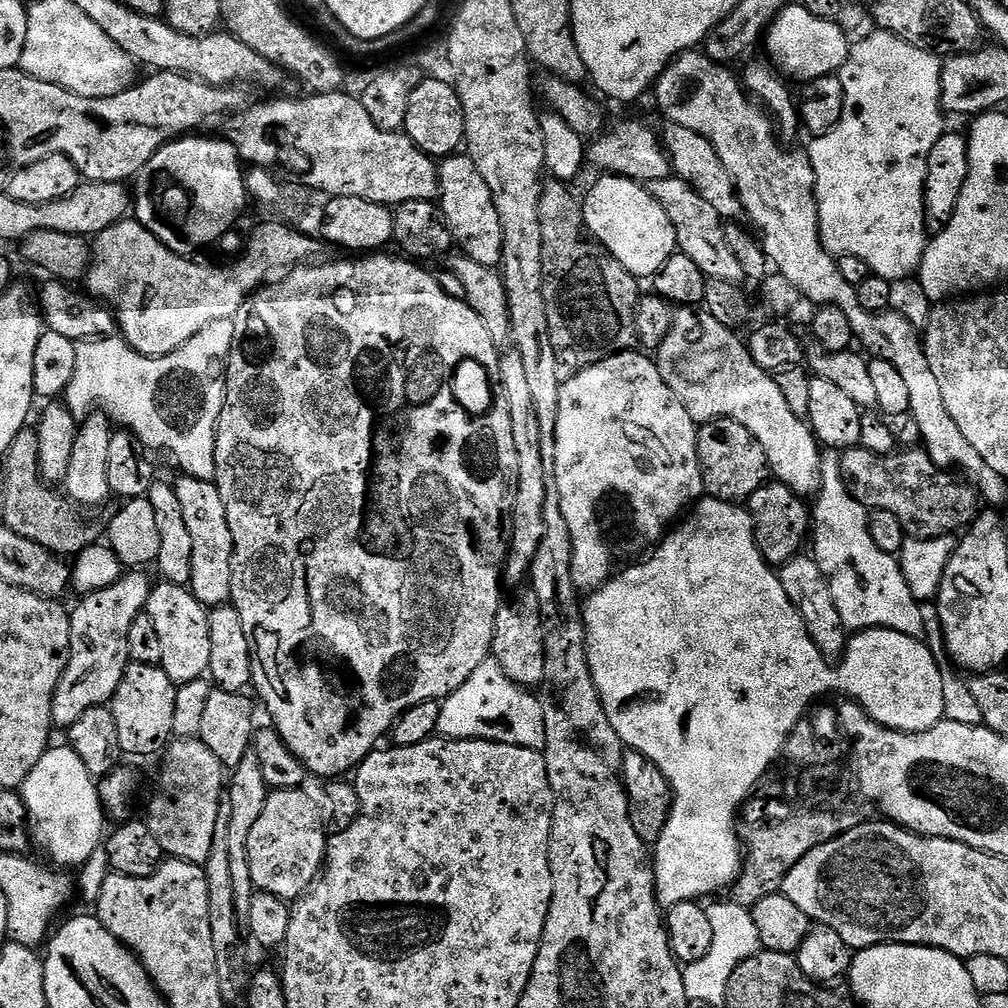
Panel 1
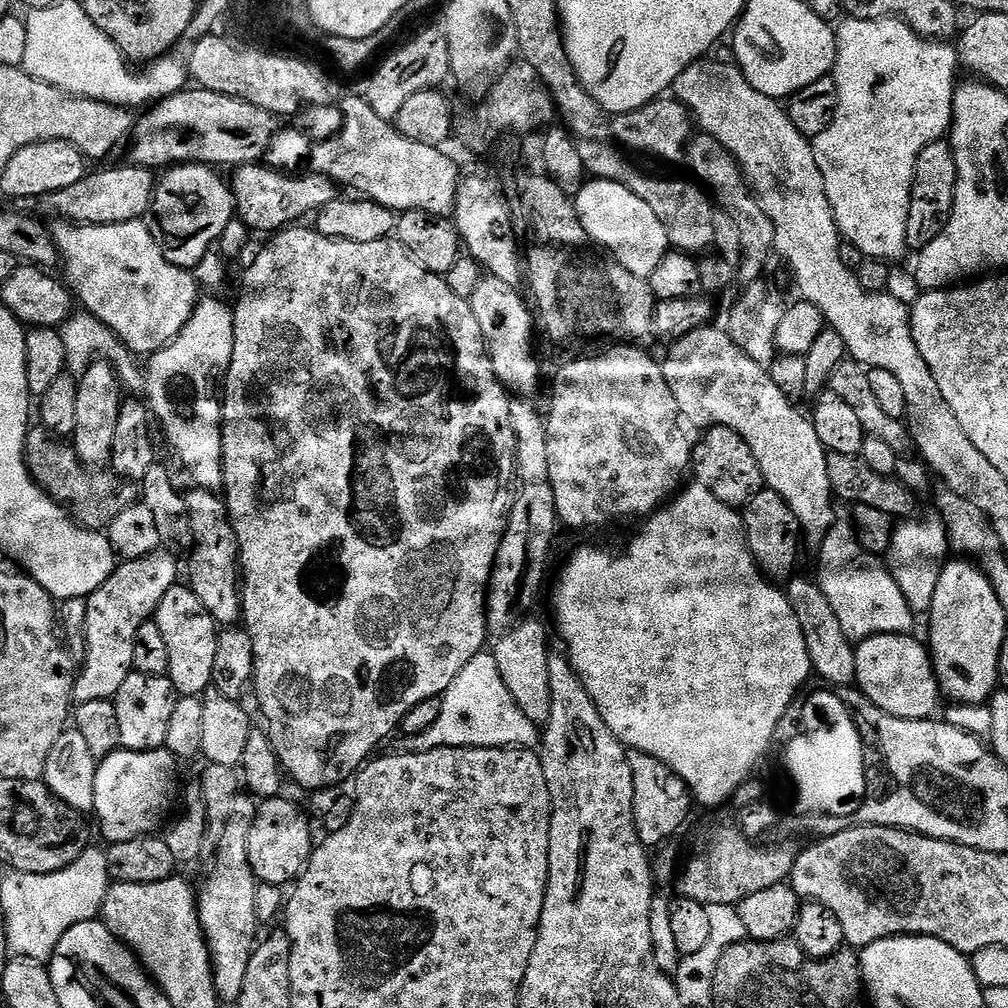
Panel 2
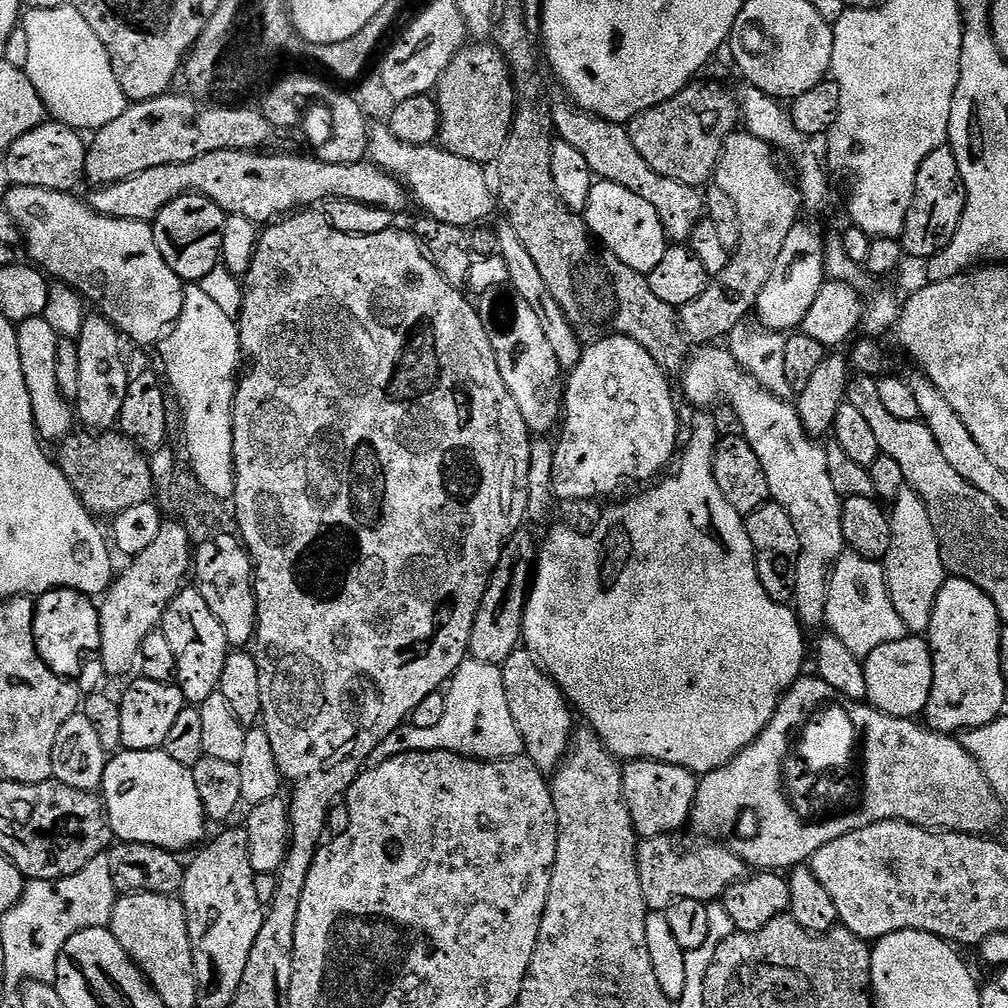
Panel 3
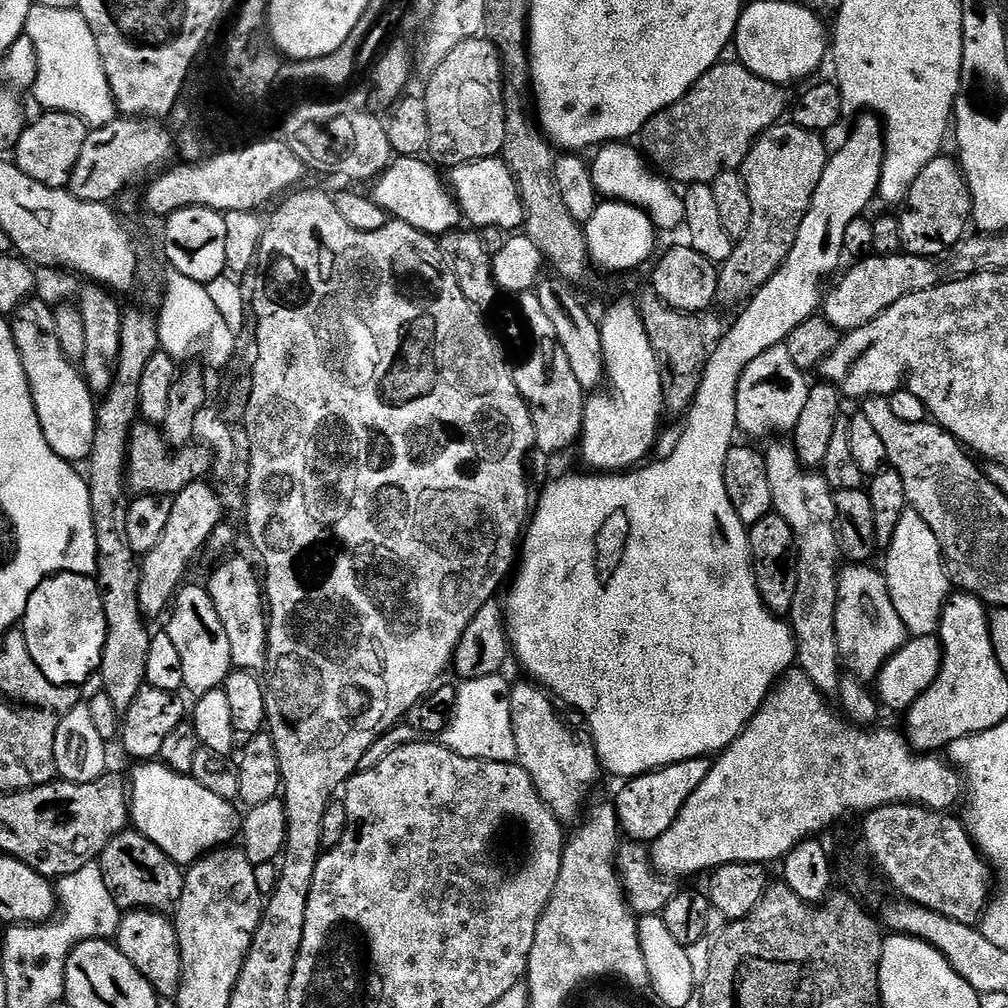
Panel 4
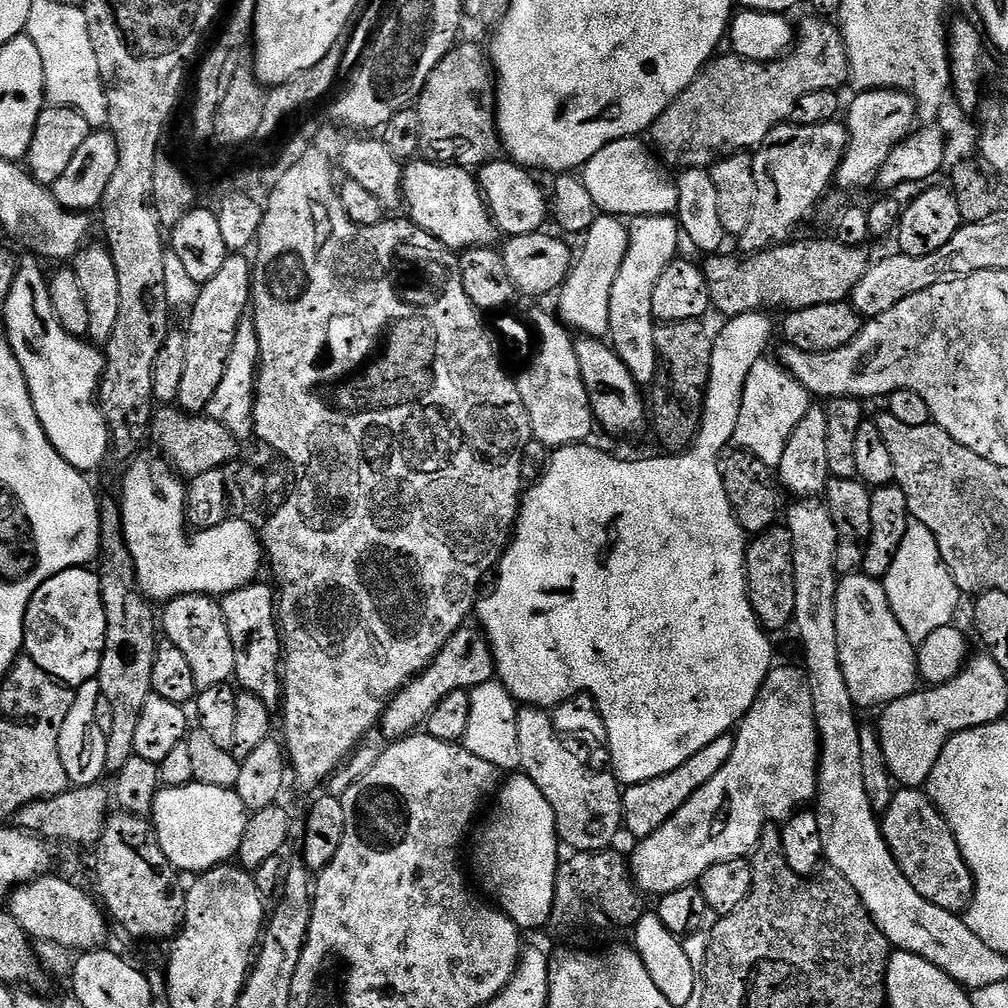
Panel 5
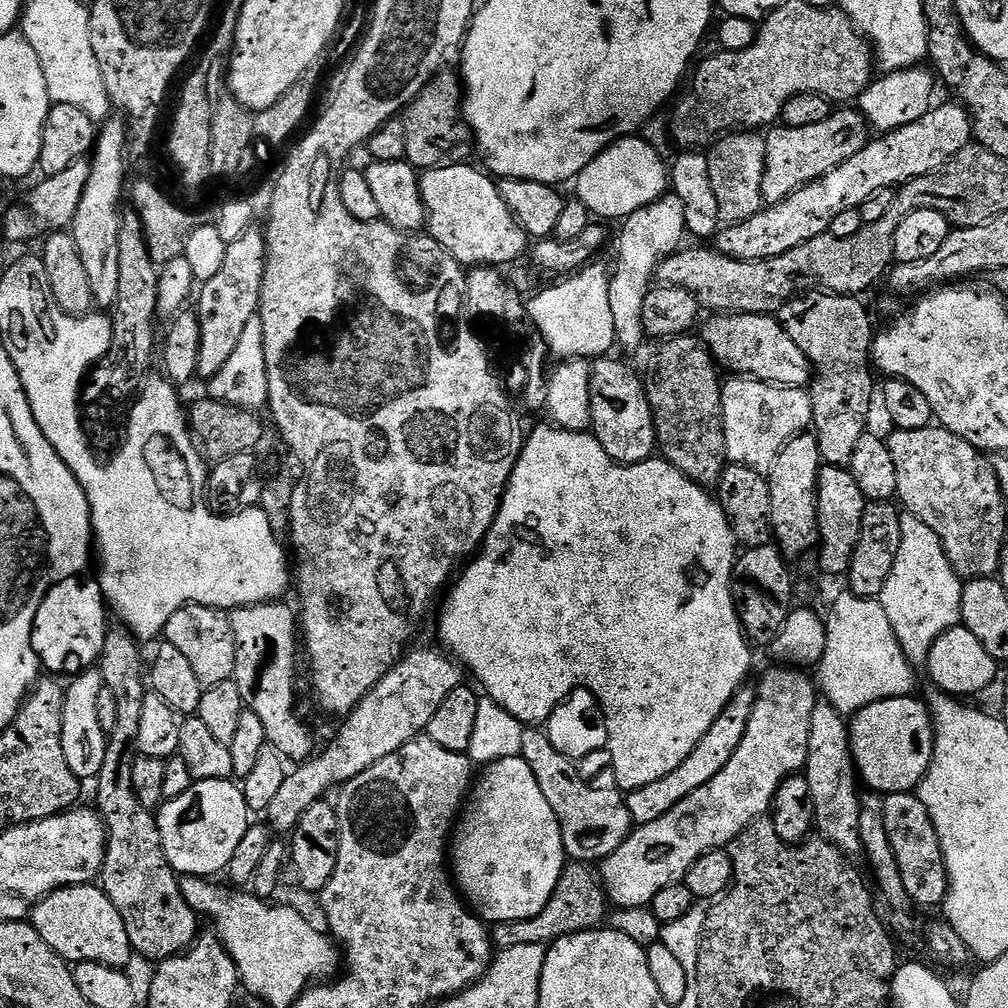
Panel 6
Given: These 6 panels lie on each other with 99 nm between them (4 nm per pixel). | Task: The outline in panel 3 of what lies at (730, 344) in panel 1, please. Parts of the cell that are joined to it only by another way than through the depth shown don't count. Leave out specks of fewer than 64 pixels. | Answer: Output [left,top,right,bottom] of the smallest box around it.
[682,346,846,630]

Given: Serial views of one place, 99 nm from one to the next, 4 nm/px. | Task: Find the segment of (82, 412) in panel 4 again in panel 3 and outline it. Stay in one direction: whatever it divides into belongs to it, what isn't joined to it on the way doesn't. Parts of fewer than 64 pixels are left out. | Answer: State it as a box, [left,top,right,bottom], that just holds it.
[14,316,74,442]

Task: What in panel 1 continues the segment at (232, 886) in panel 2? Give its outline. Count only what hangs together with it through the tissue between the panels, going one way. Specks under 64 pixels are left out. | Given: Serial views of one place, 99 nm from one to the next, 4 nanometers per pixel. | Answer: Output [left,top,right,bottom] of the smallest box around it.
[226,750,270,913]

